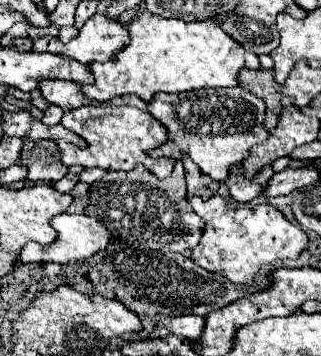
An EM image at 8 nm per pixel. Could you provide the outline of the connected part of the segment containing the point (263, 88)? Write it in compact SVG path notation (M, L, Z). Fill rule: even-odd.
M242 68L238 72L238 84L244 90L250 90L256 98L262 98L266 104L266 118L264 118L264 128L272 130L276 126L276 116L280 114L280 88L274 82L272 70L258 68L258 70L248 70Z

